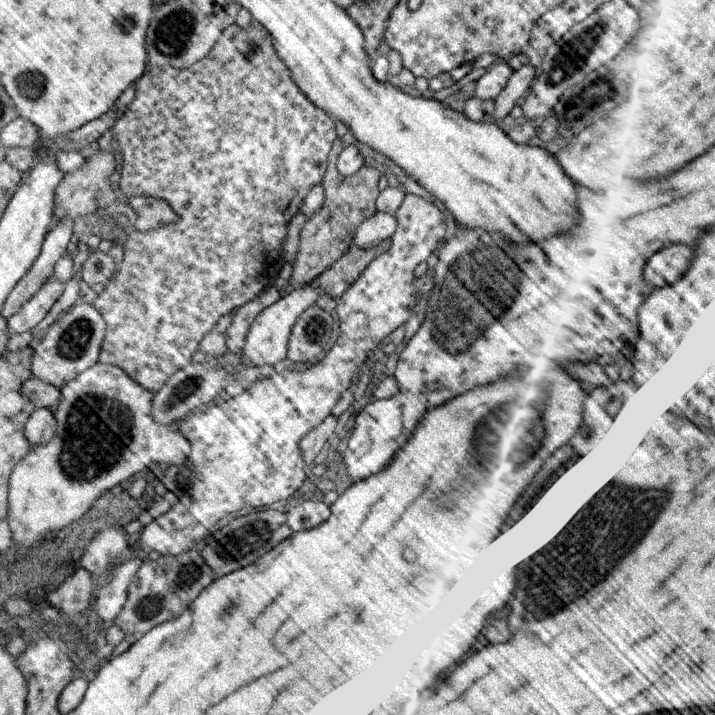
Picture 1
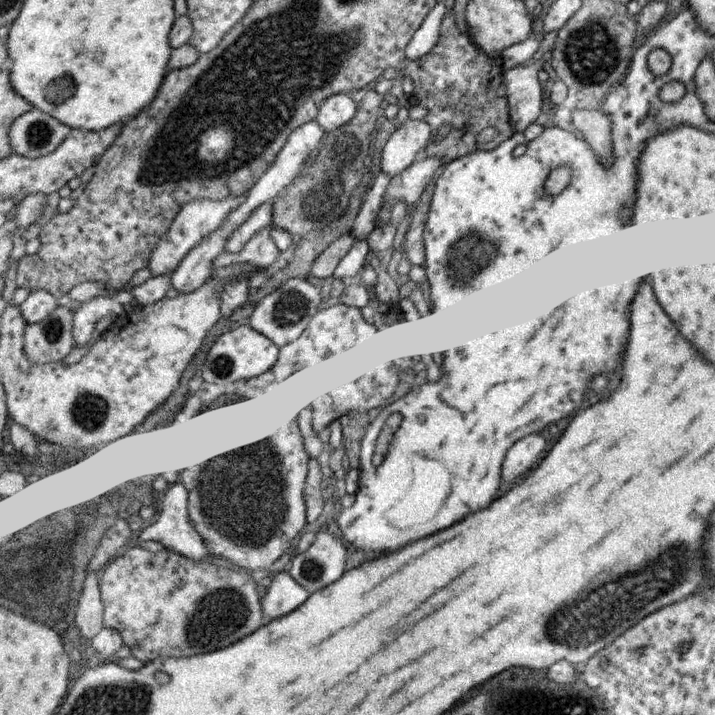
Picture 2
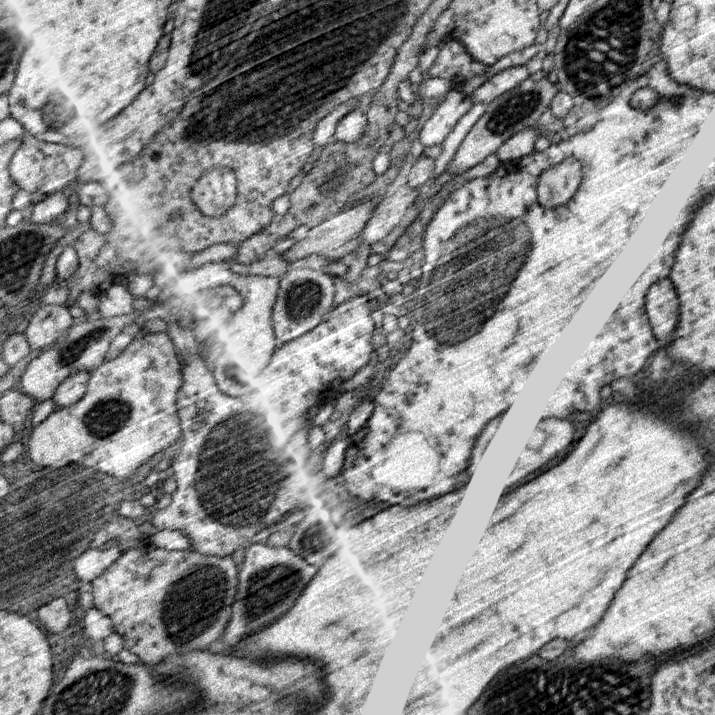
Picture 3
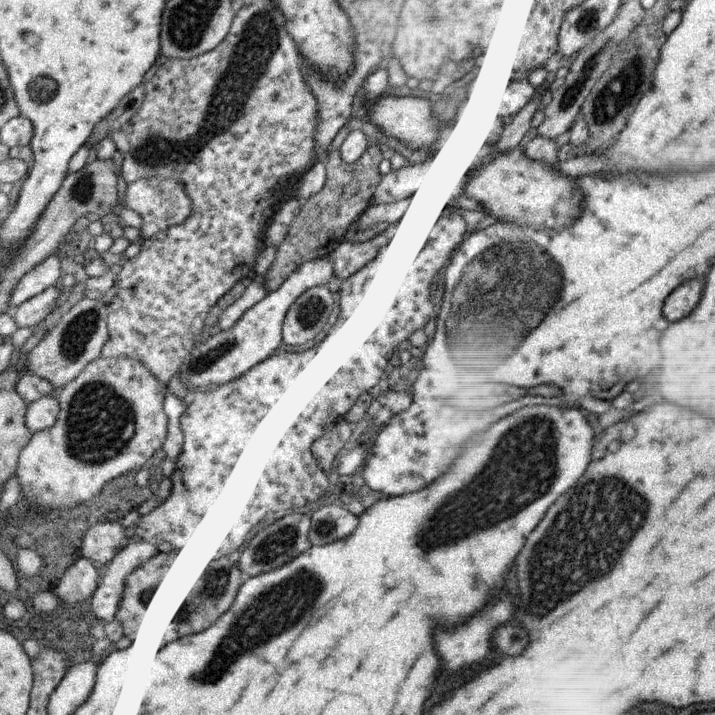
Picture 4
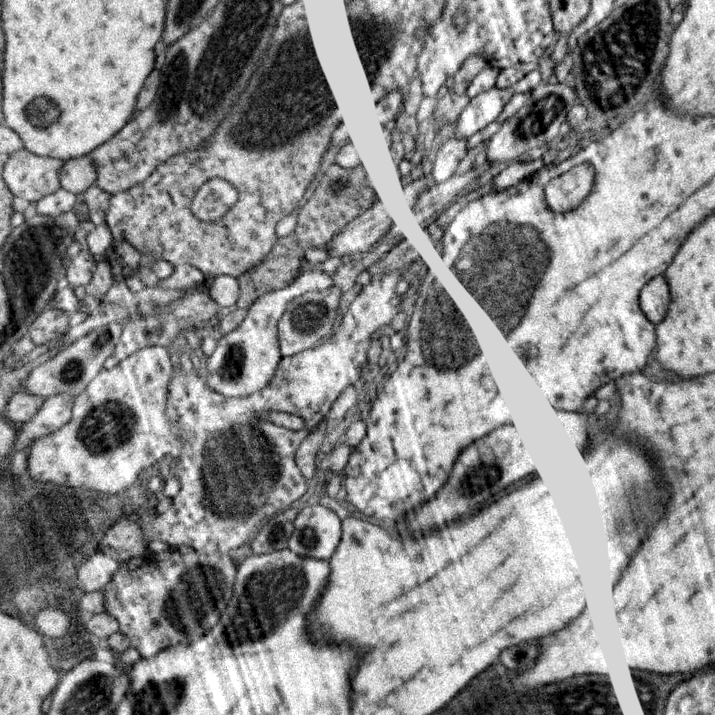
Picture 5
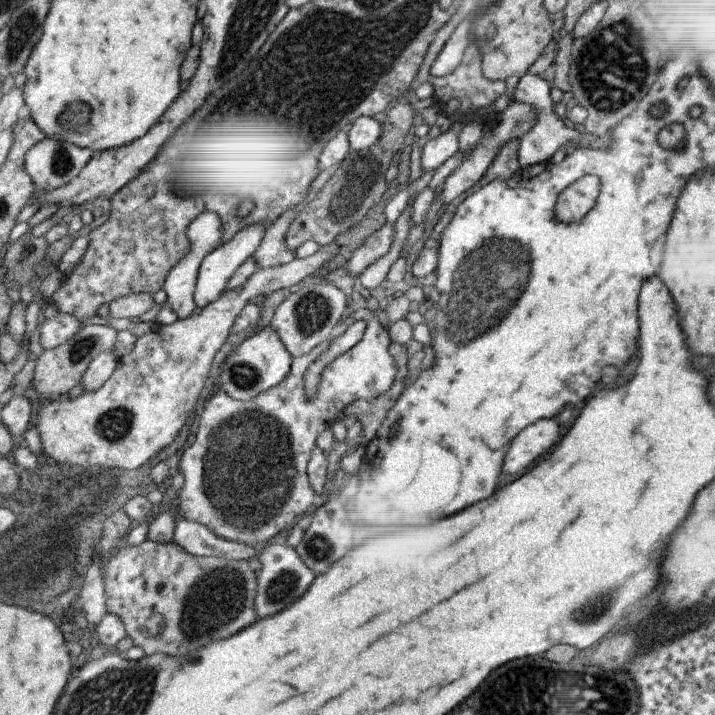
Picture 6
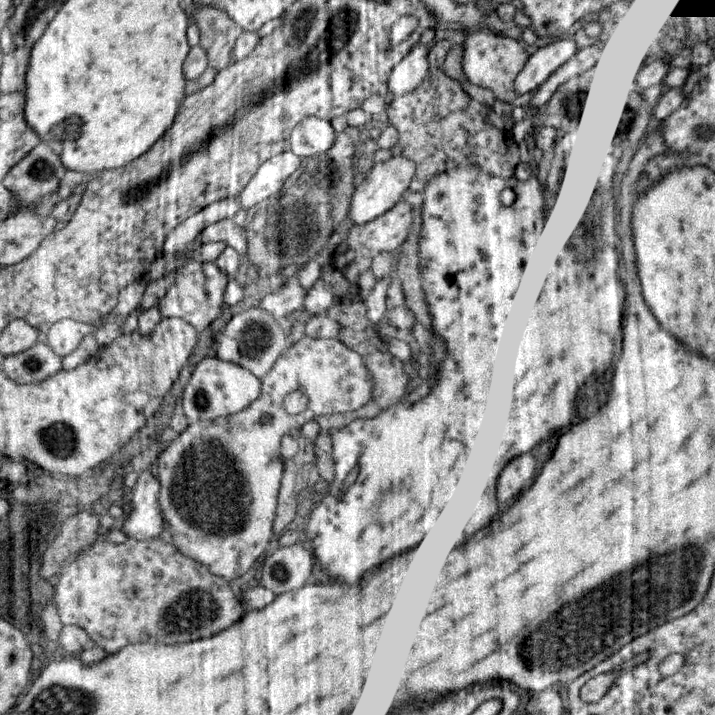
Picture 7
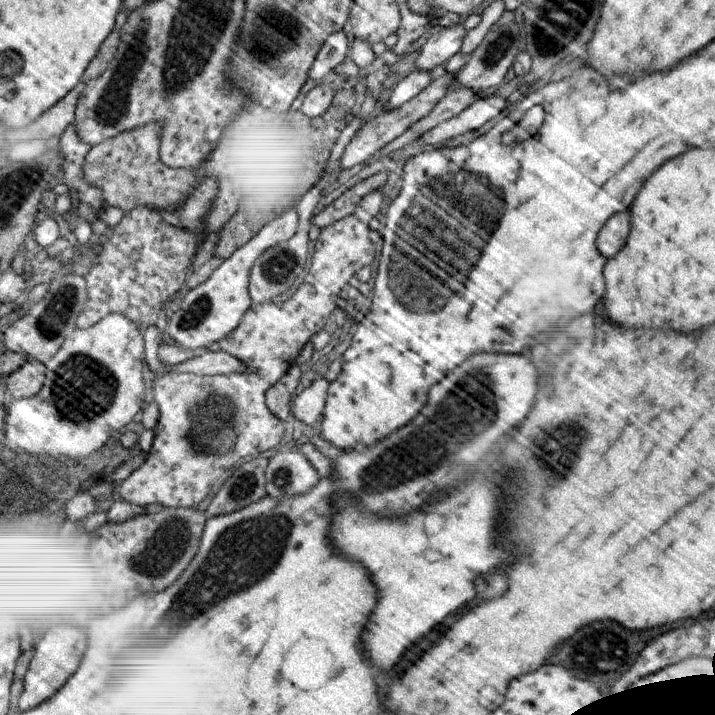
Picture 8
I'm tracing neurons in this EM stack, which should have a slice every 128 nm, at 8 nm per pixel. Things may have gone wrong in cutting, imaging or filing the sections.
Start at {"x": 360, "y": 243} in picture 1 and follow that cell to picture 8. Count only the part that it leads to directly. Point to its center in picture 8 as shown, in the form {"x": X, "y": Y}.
{"x": 485, "y": 110}

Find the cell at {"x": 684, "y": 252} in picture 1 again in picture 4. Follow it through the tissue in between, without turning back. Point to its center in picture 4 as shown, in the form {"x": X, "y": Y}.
{"x": 685, "y": 298}

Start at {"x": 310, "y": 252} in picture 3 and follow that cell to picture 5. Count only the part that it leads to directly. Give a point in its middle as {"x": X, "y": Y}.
{"x": 362, "y": 235}

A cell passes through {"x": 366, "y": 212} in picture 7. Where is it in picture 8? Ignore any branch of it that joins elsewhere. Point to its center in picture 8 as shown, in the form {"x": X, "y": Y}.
{"x": 442, "y": 46}

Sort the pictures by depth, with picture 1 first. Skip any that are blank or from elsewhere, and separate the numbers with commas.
1, 4, 8, 5, 3, 6, 2, 7

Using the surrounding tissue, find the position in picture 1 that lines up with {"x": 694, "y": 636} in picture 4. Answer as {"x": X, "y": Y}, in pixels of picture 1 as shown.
{"x": 698, "y": 632}

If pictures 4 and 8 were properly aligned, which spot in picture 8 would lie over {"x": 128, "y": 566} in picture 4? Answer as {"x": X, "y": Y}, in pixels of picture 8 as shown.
{"x": 109, "y": 533}

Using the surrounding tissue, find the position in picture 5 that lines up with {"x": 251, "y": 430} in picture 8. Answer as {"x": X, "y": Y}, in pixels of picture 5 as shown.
{"x": 277, "y": 480}

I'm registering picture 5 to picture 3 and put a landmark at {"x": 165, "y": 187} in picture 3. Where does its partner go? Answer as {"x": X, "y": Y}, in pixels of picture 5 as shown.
{"x": 170, "y": 207}

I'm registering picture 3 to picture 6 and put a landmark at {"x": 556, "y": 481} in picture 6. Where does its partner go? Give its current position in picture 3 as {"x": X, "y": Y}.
{"x": 564, "y": 481}

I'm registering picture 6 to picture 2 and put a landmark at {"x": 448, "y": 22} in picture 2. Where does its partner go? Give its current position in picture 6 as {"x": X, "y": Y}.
{"x": 470, "y": 40}

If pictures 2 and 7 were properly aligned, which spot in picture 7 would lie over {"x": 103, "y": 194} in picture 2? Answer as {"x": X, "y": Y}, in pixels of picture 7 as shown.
{"x": 84, "y": 224}

